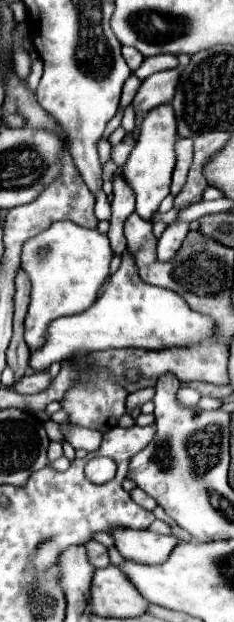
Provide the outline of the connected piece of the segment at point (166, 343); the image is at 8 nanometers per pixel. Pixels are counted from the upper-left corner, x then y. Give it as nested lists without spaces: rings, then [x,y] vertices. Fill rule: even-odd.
[[[126,248],[121,265],[110,277],[104,295],[97,299],[86,313],[60,317],[48,327],[46,345],[32,351],[30,367],[34,371],[46,371],[54,361],[64,361],[78,349],[102,351],[112,347],[142,347],[142,349],[164,349],[184,347],[200,343],[216,335],[216,323],[198,311],[192,311],[188,303],[174,291],[144,283],[138,273],[133,255]],[[178,313],[178,317],[174,317]]]

